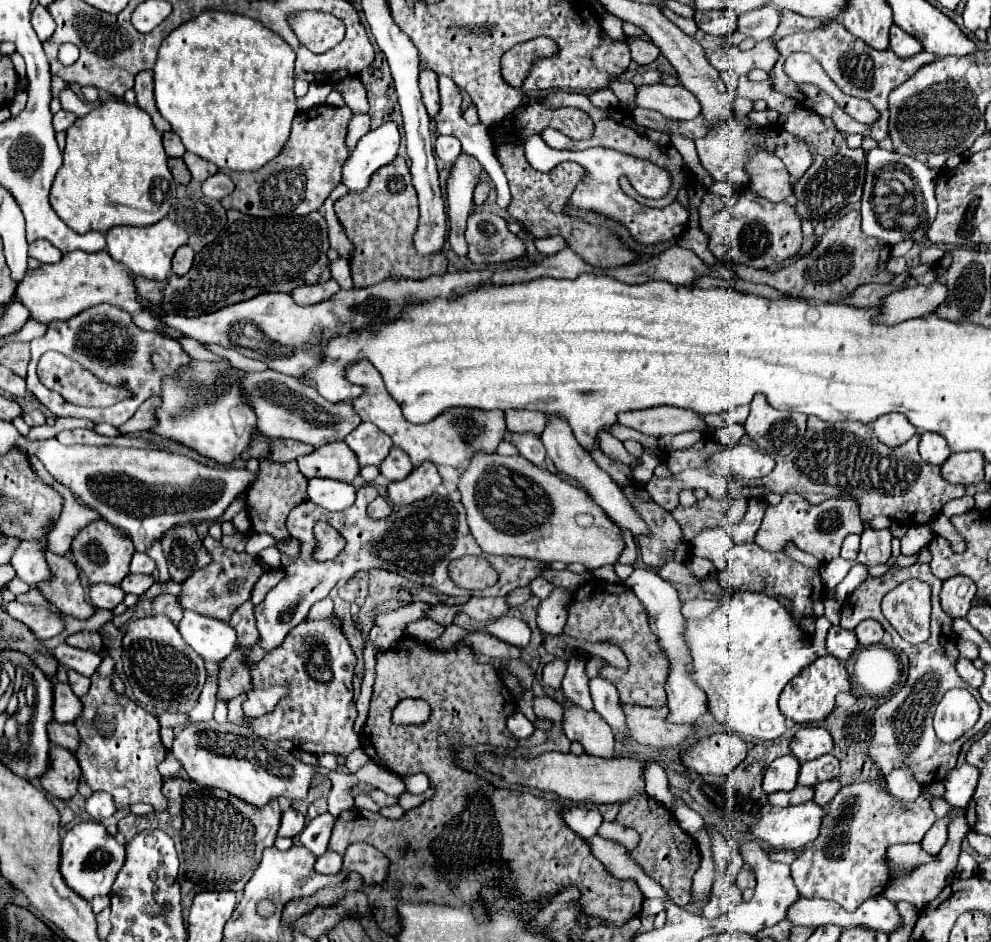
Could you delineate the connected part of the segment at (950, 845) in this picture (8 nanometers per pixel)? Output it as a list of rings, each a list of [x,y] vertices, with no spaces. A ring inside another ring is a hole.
[[[961,814],[961,816],[951,818],[951,822],[947,824],[947,842],[945,842],[945,846],[941,848],[941,852],[937,854],[937,860],[919,866],[919,870],[915,870],[913,874],[905,874],[904,877],[890,880],[882,896],[894,903],[899,901],[911,902],[911,904],[915,904],[917,908],[923,908],[925,904],[929,904],[931,900],[935,900],[937,894],[953,880],[953,872],[955,872],[955,866],[957,866],[961,842],[963,842],[963,838],[965,838],[967,834],[969,834],[969,826],[967,826],[965,816]]]

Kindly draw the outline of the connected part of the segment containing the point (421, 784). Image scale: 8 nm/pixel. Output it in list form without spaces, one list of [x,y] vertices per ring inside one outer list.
[[[427,774],[405,776],[403,782],[405,782],[405,786],[407,786],[407,792],[411,792],[411,794],[423,794],[423,792],[429,788],[429,778],[427,778]]]

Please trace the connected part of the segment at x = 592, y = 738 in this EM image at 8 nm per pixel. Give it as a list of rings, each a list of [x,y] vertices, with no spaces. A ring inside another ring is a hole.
[[[569,700],[565,706],[565,736],[571,742],[579,742],[591,756],[615,758],[615,734],[611,726],[597,712],[587,712]]]

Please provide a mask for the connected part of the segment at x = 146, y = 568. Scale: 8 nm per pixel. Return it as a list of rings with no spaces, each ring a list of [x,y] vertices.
[[[135,552],[133,560],[131,560],[131,572],[139,572],[139,574],[151,574],[155,570],[155,562],[143,554],[143,552]]]

